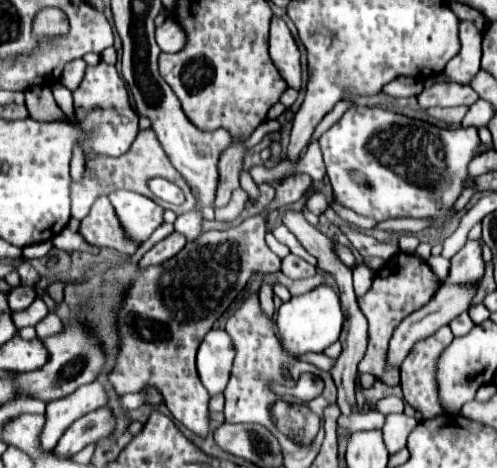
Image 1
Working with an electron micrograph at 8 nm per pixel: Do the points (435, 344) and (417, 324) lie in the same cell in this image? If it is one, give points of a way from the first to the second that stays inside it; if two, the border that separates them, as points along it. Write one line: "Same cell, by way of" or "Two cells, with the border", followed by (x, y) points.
Two cells, with the border (399, 367), (402, 366), (403, 360), (406, 359), (411, 348), (418, 341), (433, 335), (440, 327), (449, 326)

